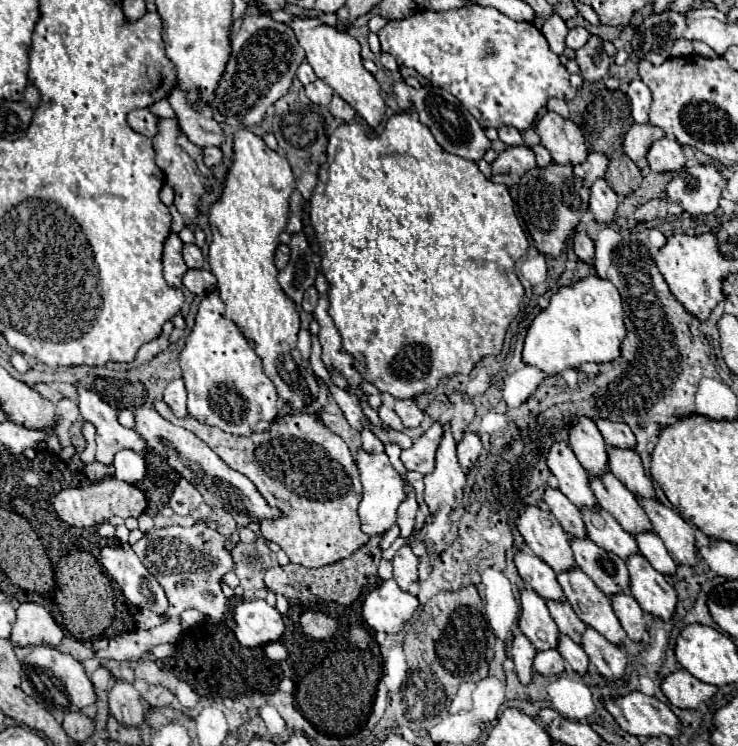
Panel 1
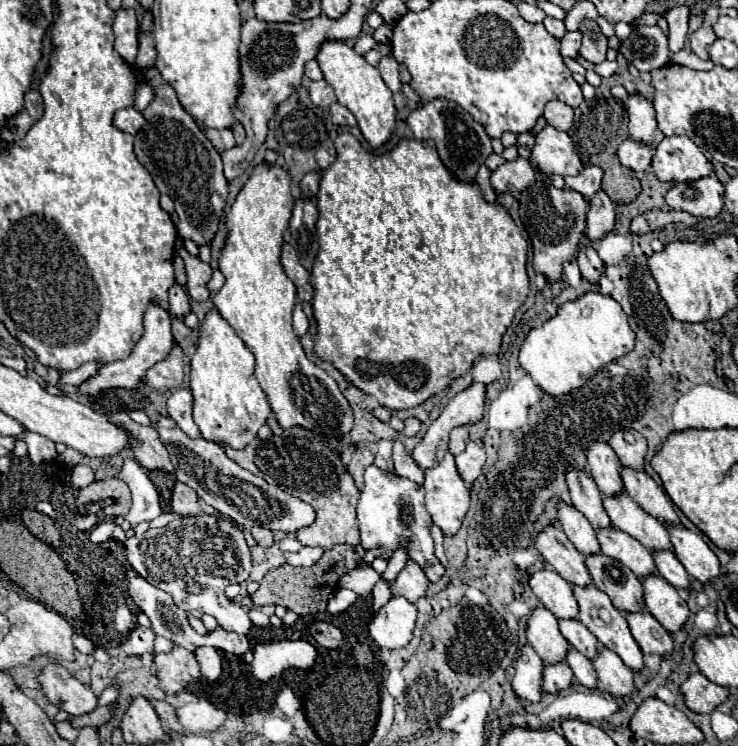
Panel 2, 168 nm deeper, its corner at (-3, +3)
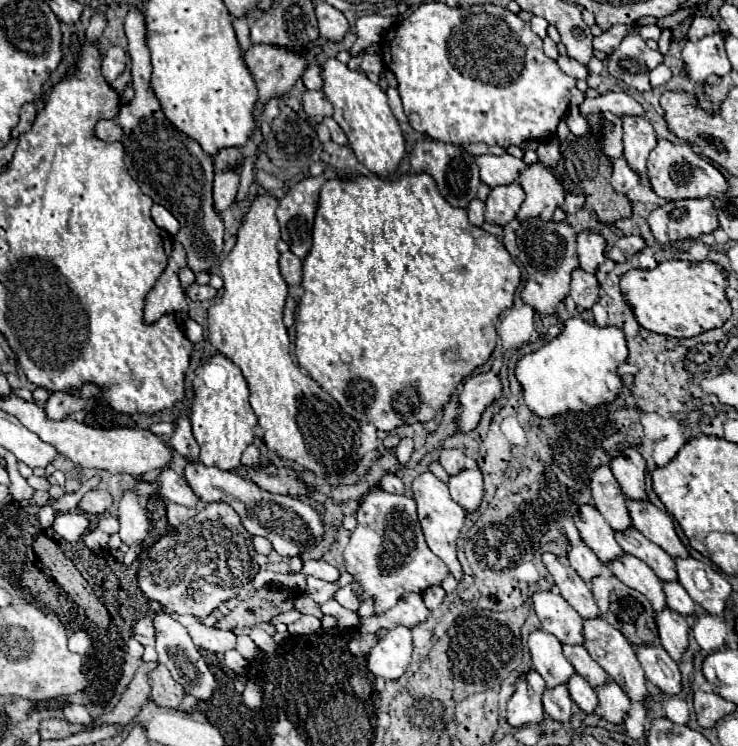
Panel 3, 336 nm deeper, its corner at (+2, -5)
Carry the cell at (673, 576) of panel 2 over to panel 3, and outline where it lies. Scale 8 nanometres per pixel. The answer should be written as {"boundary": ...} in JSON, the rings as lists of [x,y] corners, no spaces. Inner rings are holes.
{"boundary":[[[663,583],[663,591],[665,591],[665,597],[667,597],[667,605],[673,611],[677,611],[683,617],[695,613],[695,603],[687,595],[687,591],[683,589],[681,583]]]}

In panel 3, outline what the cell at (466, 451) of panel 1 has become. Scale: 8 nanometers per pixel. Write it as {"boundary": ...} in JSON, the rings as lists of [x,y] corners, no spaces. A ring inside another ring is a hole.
{"boundary":[[[465,469],[449,479],[451,499],[465,511],[475,511],[483,501],[483,477],[479,469]]]}

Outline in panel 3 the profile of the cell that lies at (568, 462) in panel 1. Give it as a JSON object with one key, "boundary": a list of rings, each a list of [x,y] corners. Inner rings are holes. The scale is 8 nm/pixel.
{"boundary":[[[579,507],[579,511],[575,513],[575,525],[587,547],[599,557],[603,565],[623,555],[623,549],[615,541],[615,533],[611,531],[611,527],[607,527],[607,521],[599,515],[595,507]]]}

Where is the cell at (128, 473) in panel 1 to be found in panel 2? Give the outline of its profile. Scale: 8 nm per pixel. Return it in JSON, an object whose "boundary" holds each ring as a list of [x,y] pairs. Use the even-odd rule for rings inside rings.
{"boundary":[[[126,457],[120,471],[120,479],[126,481],[132,491],[132,509],[126,515],[132,527],[136,527],[142,521],[152,521],[162,515],[162,509],[158,505],[158,493],[148,477],[148,469],[136,463],[136,459]]]}

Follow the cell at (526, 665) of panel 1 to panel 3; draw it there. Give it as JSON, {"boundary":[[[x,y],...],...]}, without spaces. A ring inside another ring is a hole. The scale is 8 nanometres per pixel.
{"boundary":[[[531,669],[523,679],[517,681],[517,689],[507,701],[507,723],[511,727],[523,727],[531,723],[541,725],[545,719],[545,711],[541,705],[543,693],[543,677]]]}

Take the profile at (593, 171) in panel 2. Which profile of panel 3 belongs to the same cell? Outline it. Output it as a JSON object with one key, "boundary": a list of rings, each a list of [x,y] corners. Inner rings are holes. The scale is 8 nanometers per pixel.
{"boundary":[[[567,195],[567,197],[565,197],[565,203],[563,203],[561,209],[563,209],[567,215],[571,215],[571,213],[575,213],[577,209],[583,207],[583,201],[585,201],[583,195]]]}

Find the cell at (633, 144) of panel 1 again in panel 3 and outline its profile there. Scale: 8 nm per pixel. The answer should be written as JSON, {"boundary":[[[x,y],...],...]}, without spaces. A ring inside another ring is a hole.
{"boundary":[[[617,159],[613,161],[613,177],[611,177],[611,185],[617,193],[627,193],[629,189],[633,189],[639,183],[639,177],[635,175],[635,171],[631,171],[625,163],[625,159]]]}

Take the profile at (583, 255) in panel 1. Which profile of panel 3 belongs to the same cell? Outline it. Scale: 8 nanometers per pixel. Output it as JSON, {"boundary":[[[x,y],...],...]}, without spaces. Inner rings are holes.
{"boundary":[[[575,269],[571,275],[571,299],[581,309],[591,309],[599,299],[599,283],[595,275],[587,275],[585,271]]]}

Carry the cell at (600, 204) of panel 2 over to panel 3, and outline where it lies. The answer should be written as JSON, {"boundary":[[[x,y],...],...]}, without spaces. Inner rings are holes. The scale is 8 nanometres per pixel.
{"boundary":[[[581,231],[577,235],[577,255],[579,269],[587,273],[597,273],[599,265],[605,261],[605,239],[597,233]]]}

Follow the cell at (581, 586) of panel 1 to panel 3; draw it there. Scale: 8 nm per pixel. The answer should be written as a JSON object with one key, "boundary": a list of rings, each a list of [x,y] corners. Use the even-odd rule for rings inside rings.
{"boundary":[[[597,617],[597,619],[587,619],[583,623],[583,633],[585,633],[585,649],[589,651],[589,655],[609,673],[609,677],[627,693],[627,697],[631,701],[639,701],[643,703],[647,699],[647,679],[643,673],[641,663],[635,657],[635,651],[631,647],[631,643],[623,637],[621,631],[617,631],[615,627],[611,627],[605,619]]]}

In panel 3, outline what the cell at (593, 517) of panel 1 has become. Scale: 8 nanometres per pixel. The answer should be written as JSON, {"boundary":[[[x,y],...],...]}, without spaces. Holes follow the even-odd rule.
{"boundary":[[[625,553],[623,557],[609,563],[609,571],[619,581],[623,581],[627,587],[643,593],[651,601],[651,605],[657,613],[661,613],[667,607],[659,577],[641,559],[635,559],[633,555]]]}

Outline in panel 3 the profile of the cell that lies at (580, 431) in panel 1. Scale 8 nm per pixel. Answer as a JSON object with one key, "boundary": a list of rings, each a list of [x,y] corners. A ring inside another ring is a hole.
{"boundary":[[[609,467],[595,469],[595,475],[591,477],[591,493],[597,511],[605,517],[615,533],[623,533],[631,527],[631,517],[625,507],[625,495]]]}

